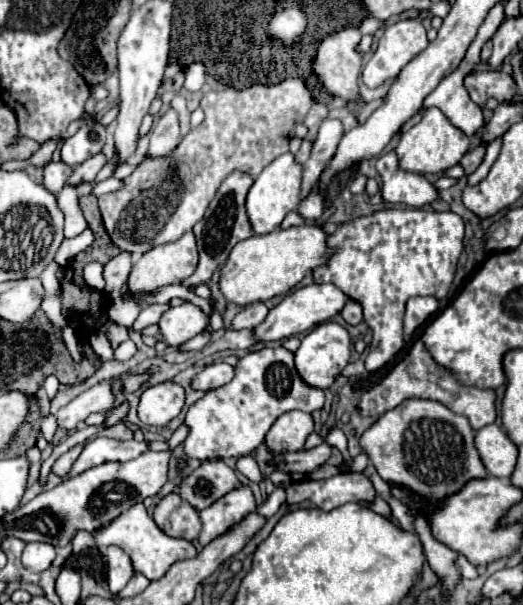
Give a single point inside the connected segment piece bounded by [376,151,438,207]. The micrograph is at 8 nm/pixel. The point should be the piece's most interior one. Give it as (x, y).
(398, 186)

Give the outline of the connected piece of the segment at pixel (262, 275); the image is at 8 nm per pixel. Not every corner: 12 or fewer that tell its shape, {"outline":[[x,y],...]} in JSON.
{"outline":[[316,223],[240,241],[220,291],[242,307],[286,295],[330,259]]}

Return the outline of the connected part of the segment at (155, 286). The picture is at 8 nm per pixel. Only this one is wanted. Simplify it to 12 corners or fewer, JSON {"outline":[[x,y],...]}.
{"outline":[[194,233],[158,245],[132,267],[128,295],[154,295],[198,265]]}

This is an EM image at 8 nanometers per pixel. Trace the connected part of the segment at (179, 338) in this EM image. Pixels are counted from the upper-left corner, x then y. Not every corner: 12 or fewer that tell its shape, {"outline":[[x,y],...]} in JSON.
{"outline":[[192,303],[166,311],[158,325],[168,345],[206,331],[208,315]]}

